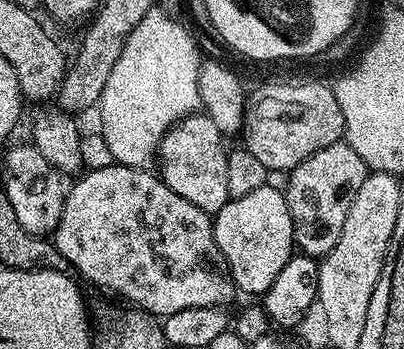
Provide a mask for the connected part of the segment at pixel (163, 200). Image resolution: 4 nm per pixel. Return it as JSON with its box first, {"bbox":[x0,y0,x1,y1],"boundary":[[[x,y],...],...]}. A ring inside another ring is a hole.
{"bbox":[54,164,238,319],"boundary":[[[107,164],[102,166],[101,169],[90,170],[91,168],[89,168],[83,175],[77,176],[73,180],[77,181],[70,185],[70,188],[65,192],[64,210],[62,211],[62,219],[58,219],[54,244],[58,252],[64,254],[69,266],[73,270],[76,268],[86,280],[93,281],[94,284],[101,285],[102,288],[109,289],[110,292],[117,293],[120,297],[125,297],[128,300],[125,302],[131,303],[135,308],[145,309],[148,313],[152,313],[161,319],[174,315],[174,311],[182,311],[186,307],[214,307],[215,305],[228,307],[228,304],[232,301],[232,296],[237,296],[238,290],[236,284],[232,282],[232,276],[229,275],[228,268],[224,266],[224,260],[218,251],[218,245],[214,243],[210,214],[194,207],[194,203],[182,199],[182,195],[170,191],[170,187],[166,187],[163,179],[147,168],[135,169],[129,165]]]}

